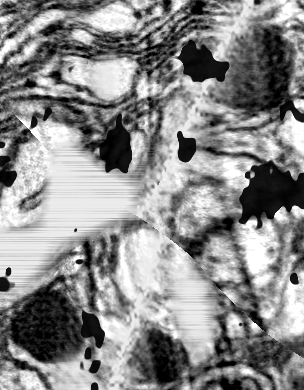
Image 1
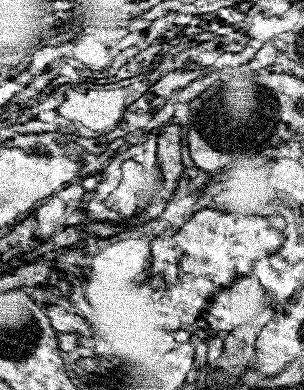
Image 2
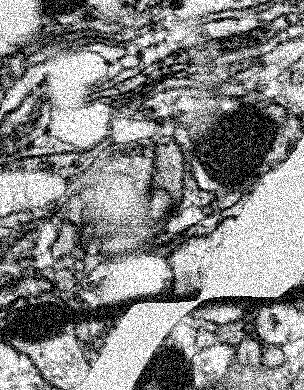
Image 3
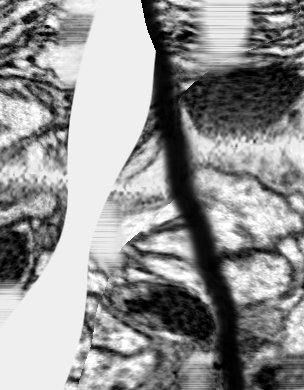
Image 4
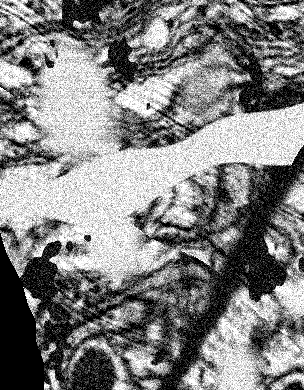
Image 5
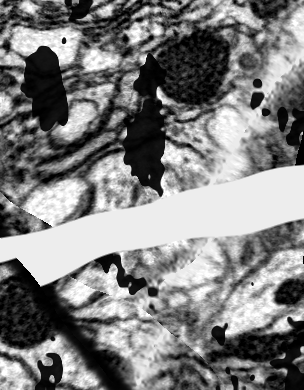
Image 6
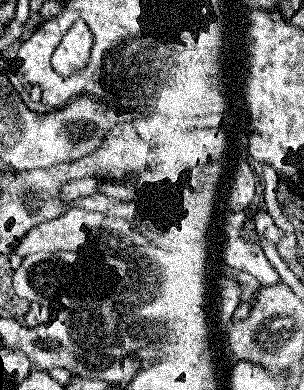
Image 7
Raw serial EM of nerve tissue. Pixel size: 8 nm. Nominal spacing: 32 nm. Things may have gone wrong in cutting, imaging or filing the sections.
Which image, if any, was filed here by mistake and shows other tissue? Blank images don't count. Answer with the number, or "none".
7

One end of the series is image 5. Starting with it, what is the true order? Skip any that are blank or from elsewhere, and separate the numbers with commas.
5, 2, 4, 1, 6, 3

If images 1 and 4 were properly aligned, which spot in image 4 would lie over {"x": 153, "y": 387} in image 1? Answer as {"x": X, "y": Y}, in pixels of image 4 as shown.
{"x": 178, "y": 337}

